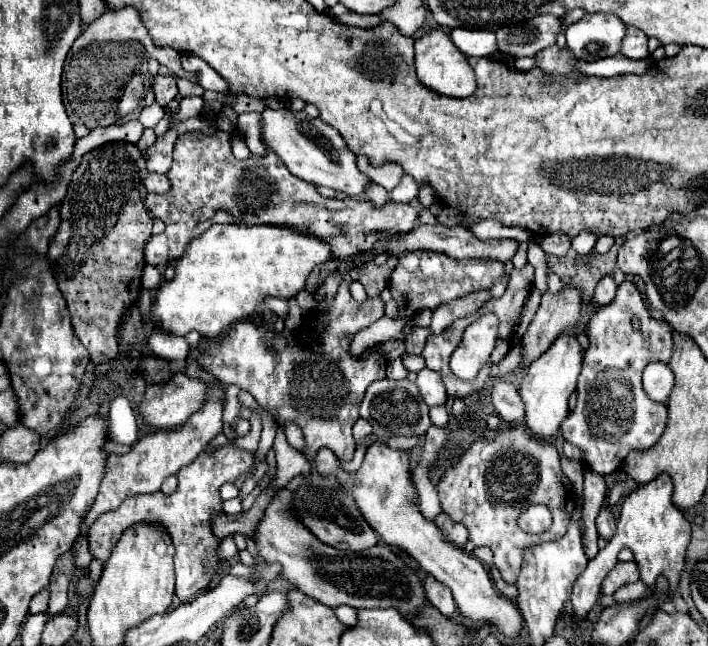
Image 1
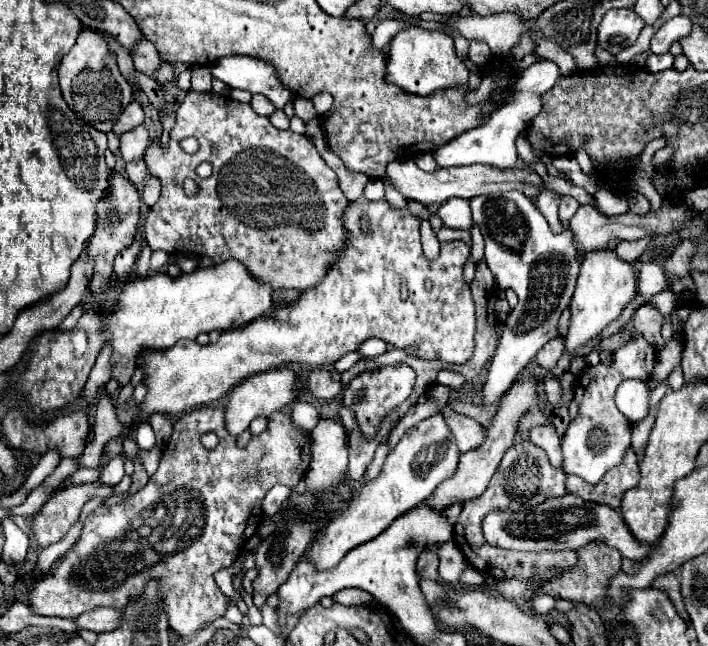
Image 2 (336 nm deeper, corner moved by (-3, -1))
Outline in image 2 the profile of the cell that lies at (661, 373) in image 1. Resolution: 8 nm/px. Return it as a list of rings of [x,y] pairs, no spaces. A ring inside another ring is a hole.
[[[626,380],[624,384],[618,386],[616,406],[630,422],[640,422],[648,416],[650,410],[648,402],[650,402],[650,390],[646,382]]]

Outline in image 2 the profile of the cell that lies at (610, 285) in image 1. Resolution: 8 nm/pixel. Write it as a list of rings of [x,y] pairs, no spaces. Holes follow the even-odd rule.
[[[644,304],[634,314],[634,330],[640,336],[644,336],[648,344],[652,344],[656,350],[662,348],[662,334],[660,334],[662,324],[664,324],[664,316],[658,312],[654,304]]]

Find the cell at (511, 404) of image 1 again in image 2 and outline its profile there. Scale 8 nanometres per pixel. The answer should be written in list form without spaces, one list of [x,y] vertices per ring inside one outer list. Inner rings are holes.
[[[544,424],[544,426],[532,428],[530,430],[530,442],[540,446],[548,454],[550,464],[554,468],[560,468],[560,464],[562,464],[562,450],[560,450],[560,438],[556,434],[554,424]]]

